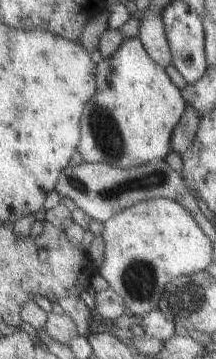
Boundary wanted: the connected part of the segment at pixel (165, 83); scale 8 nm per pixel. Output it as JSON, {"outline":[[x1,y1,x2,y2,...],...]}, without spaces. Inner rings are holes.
{"outline":[[136,36,124,38,112,55,95,63,94,81,96,91,84,105,80,117,80,141,75,149,82,162,126,169,165,159,169,152,172,130,184,113,185,103,180,90,172,84,164,68,146,55,139,39]]}

